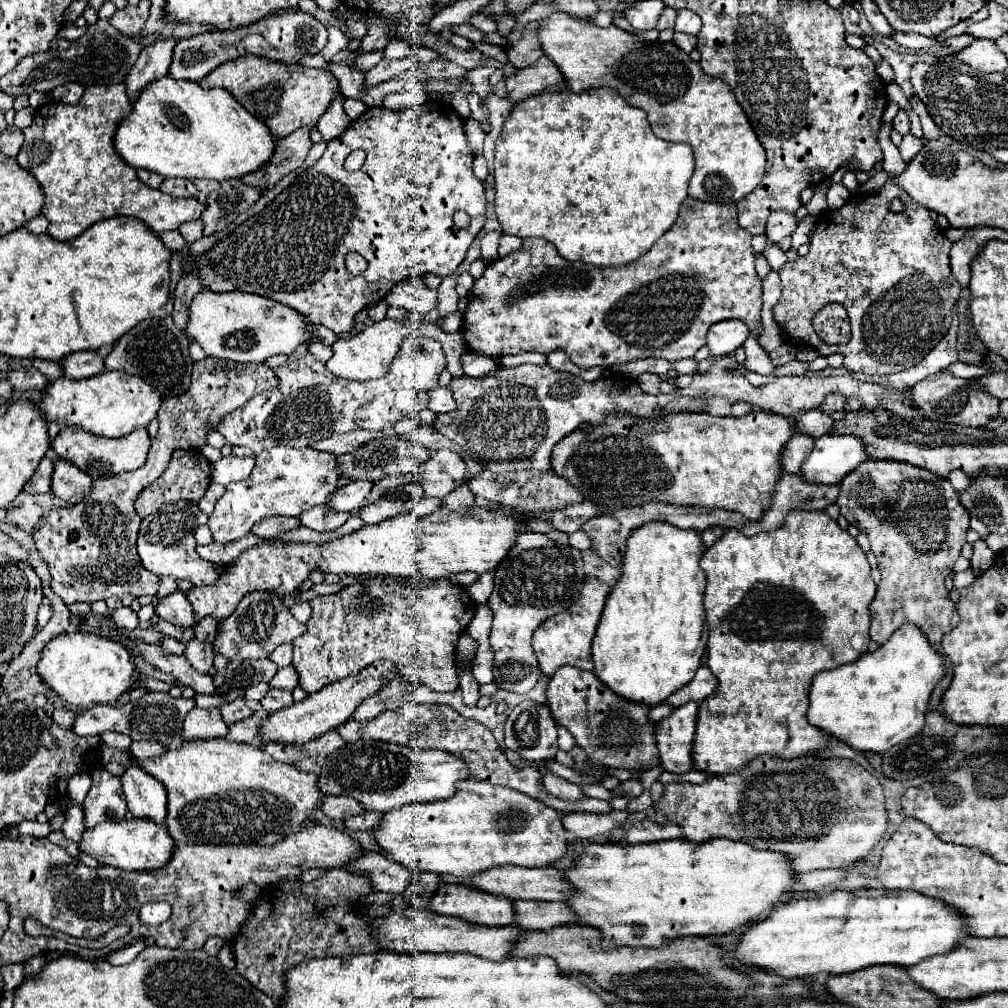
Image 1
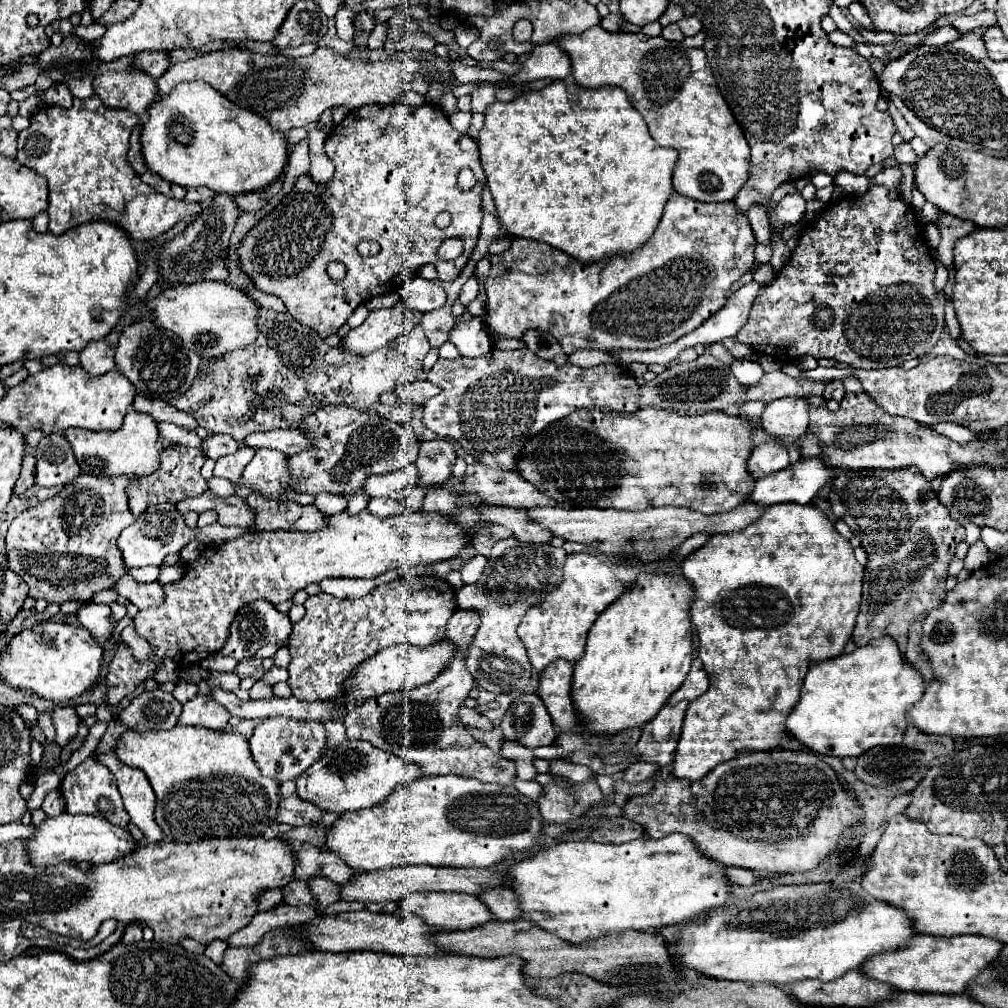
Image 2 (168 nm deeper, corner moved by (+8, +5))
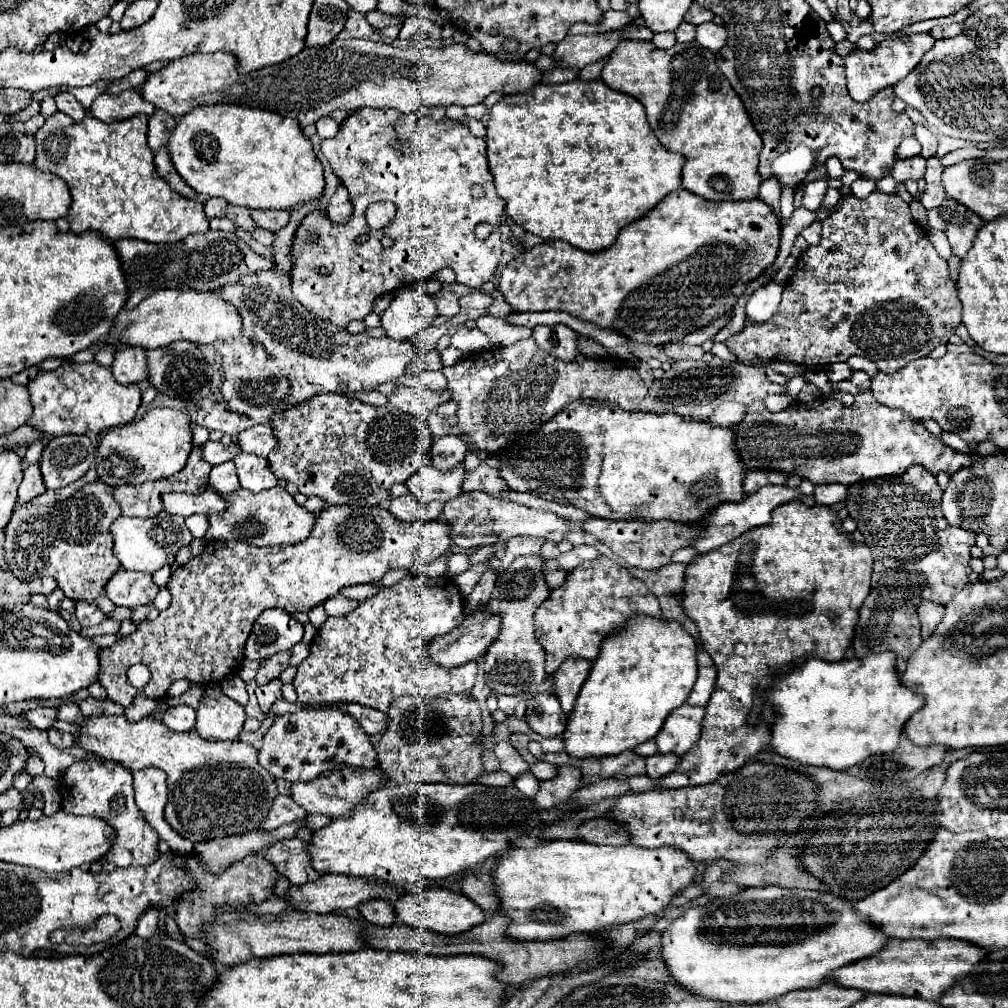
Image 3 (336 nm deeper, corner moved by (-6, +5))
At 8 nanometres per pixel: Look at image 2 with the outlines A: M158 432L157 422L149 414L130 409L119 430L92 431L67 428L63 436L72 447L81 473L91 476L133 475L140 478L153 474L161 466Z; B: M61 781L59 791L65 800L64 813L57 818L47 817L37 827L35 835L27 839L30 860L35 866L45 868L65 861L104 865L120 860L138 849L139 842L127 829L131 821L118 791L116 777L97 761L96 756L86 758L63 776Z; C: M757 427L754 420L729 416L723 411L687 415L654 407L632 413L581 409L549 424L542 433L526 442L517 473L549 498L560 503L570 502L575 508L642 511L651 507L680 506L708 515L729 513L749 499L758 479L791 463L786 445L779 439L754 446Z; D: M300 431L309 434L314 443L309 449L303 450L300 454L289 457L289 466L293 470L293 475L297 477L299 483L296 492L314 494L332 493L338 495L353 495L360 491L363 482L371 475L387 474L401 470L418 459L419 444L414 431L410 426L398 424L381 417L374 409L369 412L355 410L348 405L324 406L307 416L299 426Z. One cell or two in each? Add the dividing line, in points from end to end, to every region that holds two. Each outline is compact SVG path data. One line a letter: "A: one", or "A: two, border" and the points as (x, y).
A: one
B: two, border (65, 811), (73, 814), (97, 815), (126, 828)
C: two, border (754, 446), (747, 459), (746, 467), (756, 480)
D: one

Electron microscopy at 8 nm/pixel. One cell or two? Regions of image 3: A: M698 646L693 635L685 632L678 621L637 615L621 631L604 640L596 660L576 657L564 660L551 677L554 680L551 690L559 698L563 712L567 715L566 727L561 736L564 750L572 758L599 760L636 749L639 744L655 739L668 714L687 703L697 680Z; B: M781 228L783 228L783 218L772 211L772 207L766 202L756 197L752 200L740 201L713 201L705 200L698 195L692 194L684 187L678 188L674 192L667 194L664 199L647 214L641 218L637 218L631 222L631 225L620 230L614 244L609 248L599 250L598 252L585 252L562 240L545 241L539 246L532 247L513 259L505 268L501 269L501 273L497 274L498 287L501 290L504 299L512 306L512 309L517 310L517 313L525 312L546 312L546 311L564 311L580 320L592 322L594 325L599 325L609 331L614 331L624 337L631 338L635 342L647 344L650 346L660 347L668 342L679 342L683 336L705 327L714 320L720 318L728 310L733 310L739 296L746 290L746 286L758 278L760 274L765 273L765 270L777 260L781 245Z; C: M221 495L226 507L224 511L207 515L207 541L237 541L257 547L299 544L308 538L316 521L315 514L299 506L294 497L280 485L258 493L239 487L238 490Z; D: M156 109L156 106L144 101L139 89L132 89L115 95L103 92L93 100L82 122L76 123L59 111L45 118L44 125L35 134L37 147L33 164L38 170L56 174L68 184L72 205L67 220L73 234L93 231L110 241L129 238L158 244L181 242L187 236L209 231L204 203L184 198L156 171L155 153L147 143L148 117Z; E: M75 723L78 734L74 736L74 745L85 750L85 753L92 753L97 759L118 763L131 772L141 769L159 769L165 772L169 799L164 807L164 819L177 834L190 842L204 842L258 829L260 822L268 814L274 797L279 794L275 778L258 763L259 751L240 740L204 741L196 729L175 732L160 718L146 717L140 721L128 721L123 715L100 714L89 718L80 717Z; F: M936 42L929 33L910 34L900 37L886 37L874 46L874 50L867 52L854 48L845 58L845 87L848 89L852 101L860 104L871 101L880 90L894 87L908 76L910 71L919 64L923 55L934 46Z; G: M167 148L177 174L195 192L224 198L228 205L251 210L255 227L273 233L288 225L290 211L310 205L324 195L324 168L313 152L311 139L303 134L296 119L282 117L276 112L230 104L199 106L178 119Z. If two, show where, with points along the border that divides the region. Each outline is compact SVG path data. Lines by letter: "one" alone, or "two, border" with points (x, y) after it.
A: two, border (592, 661), (587, 678), (579, 689), (568, 715)
B: one
C: one
D: two, border (87, 114), (105, 122), (125, 119), (138, 113), (145, 113), (148, 116)
E: one
F: one
G: two, border (251, 211), (254, 208), (289, 211)

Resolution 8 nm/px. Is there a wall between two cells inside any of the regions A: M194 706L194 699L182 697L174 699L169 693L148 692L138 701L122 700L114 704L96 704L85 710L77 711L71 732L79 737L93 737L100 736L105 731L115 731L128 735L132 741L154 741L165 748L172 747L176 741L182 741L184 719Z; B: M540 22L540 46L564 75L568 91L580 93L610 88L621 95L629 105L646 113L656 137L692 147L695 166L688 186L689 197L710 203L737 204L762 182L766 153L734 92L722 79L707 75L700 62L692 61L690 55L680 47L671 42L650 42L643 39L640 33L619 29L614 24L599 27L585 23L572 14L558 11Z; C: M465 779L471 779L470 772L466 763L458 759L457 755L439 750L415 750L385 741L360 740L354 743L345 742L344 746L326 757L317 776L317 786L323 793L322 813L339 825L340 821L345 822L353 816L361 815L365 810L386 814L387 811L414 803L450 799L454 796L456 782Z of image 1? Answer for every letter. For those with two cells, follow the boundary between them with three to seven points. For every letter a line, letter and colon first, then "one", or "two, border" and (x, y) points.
A: one
B: one
C: two, border (323, 796), (346, 795), (355, 798), (364, 810)

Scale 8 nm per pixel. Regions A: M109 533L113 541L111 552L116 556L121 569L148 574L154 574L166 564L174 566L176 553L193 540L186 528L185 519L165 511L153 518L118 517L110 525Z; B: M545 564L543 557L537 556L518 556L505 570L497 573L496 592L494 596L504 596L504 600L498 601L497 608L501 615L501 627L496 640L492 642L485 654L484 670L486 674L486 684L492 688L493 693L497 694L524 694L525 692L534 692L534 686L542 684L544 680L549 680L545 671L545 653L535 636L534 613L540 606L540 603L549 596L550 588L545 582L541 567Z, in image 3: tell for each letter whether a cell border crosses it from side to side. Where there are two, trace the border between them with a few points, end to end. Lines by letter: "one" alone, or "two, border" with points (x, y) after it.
A: one
B: one

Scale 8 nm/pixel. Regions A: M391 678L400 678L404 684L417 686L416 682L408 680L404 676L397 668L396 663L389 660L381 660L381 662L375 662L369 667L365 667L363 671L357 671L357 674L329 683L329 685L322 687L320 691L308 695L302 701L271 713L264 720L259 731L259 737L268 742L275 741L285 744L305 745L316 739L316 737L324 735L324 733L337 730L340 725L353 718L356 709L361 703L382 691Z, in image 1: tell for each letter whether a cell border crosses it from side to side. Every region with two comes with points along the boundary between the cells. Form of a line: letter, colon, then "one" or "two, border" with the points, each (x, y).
A: one

